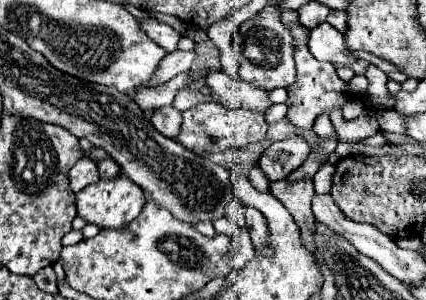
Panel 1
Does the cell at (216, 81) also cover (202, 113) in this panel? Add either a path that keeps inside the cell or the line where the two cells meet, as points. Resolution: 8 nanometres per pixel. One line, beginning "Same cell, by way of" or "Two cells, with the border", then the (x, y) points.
Two cells, with the border (216, 100), (219, 104), (222, 104), (224, 107), (230, 108), (231, 110), (246, 108), (247, 110), (261, 112), (261, 114), (264, 115)

